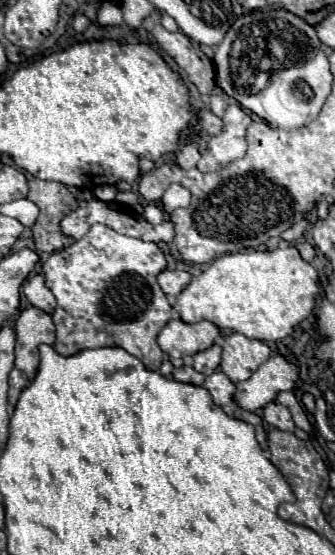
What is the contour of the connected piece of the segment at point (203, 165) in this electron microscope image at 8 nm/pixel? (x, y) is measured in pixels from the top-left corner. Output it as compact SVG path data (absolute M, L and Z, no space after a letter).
M231 103L223 115L223 121L225 121L225 131L207 143L207 149L197 163L197 167L203 173L219 171L227 163L243 157L247 151L245 129L251 123L249 113L243 111L241 105Z

